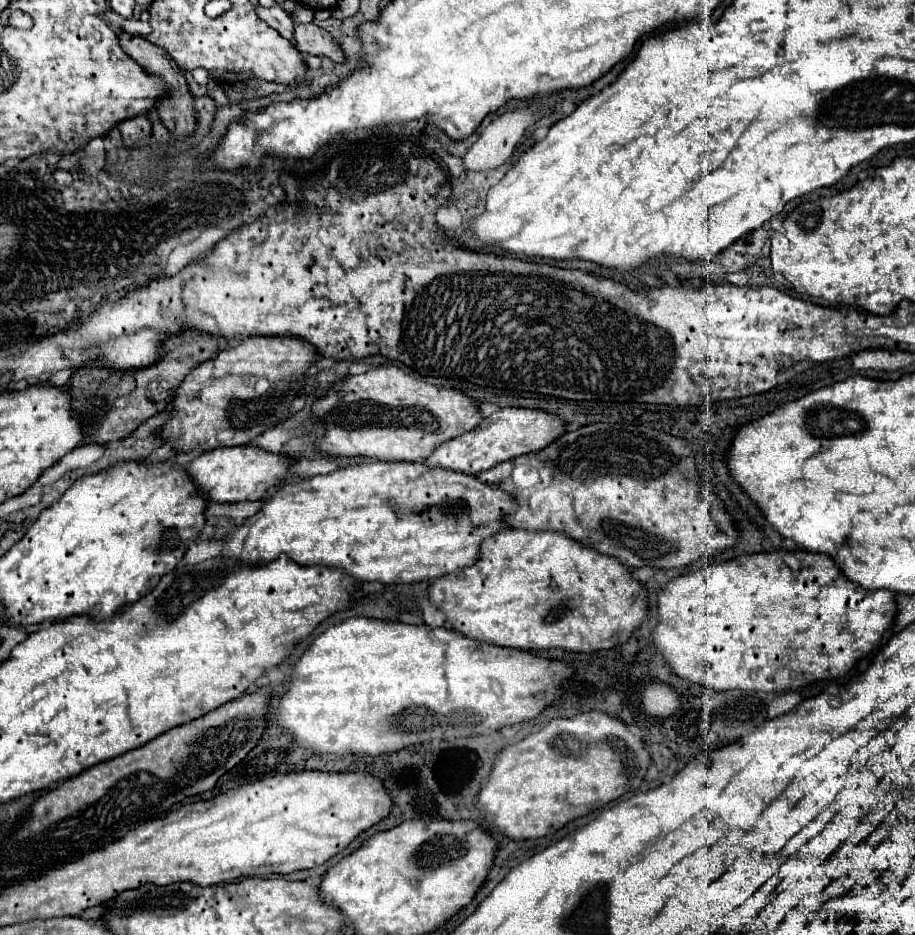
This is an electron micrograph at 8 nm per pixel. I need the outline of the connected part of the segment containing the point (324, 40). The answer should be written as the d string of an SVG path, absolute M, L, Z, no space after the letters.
M316 23L296 25L294 27L294 41L296 41L296 49L302 55L328 57L334 63L344 63L346 61L346 55L340 49L340 45L330 37L328 31L324 31Z

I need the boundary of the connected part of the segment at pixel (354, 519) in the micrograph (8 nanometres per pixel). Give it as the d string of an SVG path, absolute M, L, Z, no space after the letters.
M422 461L358 463L328 475L316 475L312 479L282 485L254 517L250 517L242 527L232 527L226 535L222 557L236 557L254 565L270 563L286 553L298 565L340 567L362 583L418 583L476 563L476 557L480 557L480 541L508 529L504 517L514 511L516 501L512 501L510 493L504 493L496 485L478 481L476 475L430 469Z

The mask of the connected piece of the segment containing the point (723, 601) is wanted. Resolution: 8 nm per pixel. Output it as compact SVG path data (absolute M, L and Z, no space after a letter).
M796 549L744 555L676 577L658 595L658 615L660 623L652 633L652 641L678 677L714 687L716 691L744 689L770 693L795 691L814 681L846 675L860 657L882 645L884 633L888 627L894 627L898 607L896 593L868 593L844 577L832 557Z

